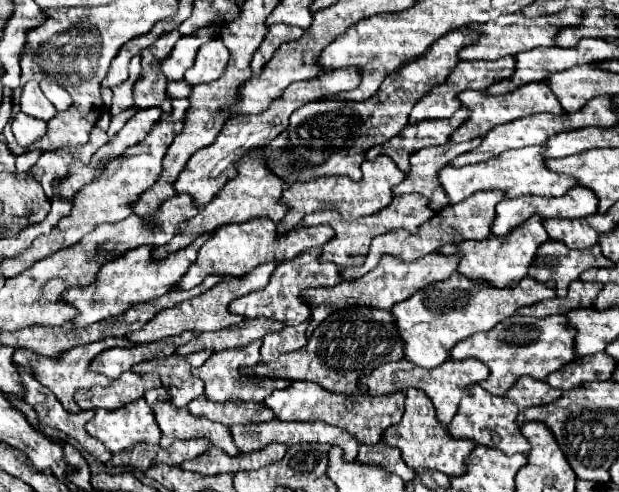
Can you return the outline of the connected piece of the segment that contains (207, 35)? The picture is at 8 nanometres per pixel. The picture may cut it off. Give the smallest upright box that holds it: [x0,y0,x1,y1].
[161,27,215,81]

